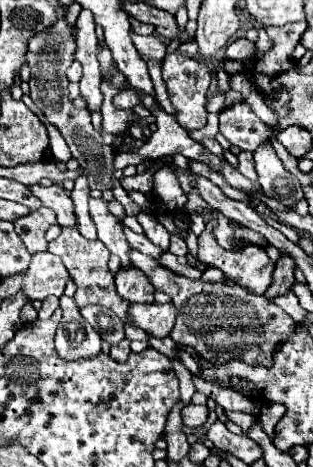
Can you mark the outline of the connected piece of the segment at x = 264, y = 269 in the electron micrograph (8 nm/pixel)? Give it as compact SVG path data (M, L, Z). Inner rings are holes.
M211 221L199 237L199 259L201 259L201 263L221 269L229 281L235 281L241 287L263 295L267 291L267 287L271 285L273 269L275 269L275 263L269 259L265 249L263 247L247 247L243 251L225 251L223 247L219 247L219 243L215 243L215 237L211 235L211 227L215 227L215 221Z

